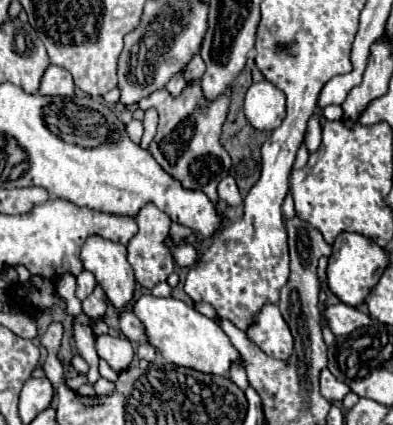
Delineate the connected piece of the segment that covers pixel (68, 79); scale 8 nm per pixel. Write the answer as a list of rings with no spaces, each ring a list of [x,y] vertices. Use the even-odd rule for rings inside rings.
[[[49,65],[41,77],[39,93],[41,95],[63,95],[63,97],[67,97],[67,95],[73,95],[73,91],[75,91],[75,85],[73,85],[71,73],[67,69]]]

